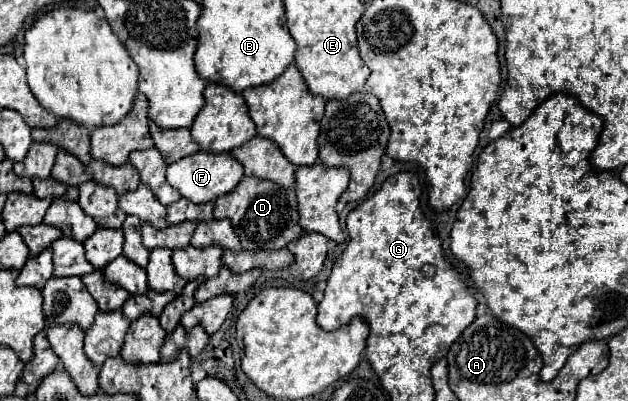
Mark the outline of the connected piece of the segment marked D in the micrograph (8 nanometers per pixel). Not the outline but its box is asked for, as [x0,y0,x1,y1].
[215,177,303,249]

